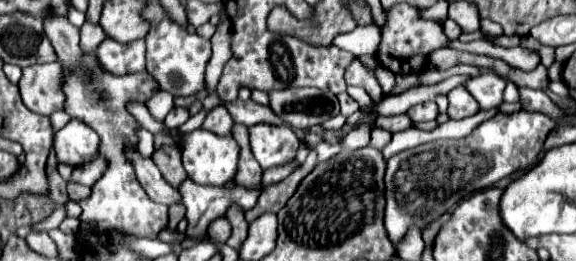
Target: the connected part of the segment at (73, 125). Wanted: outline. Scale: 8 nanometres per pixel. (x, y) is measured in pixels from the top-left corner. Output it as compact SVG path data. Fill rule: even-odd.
M70 119L70 123L54 135L54 151L60 163L82 165L100 157L100 137L80 119Z

